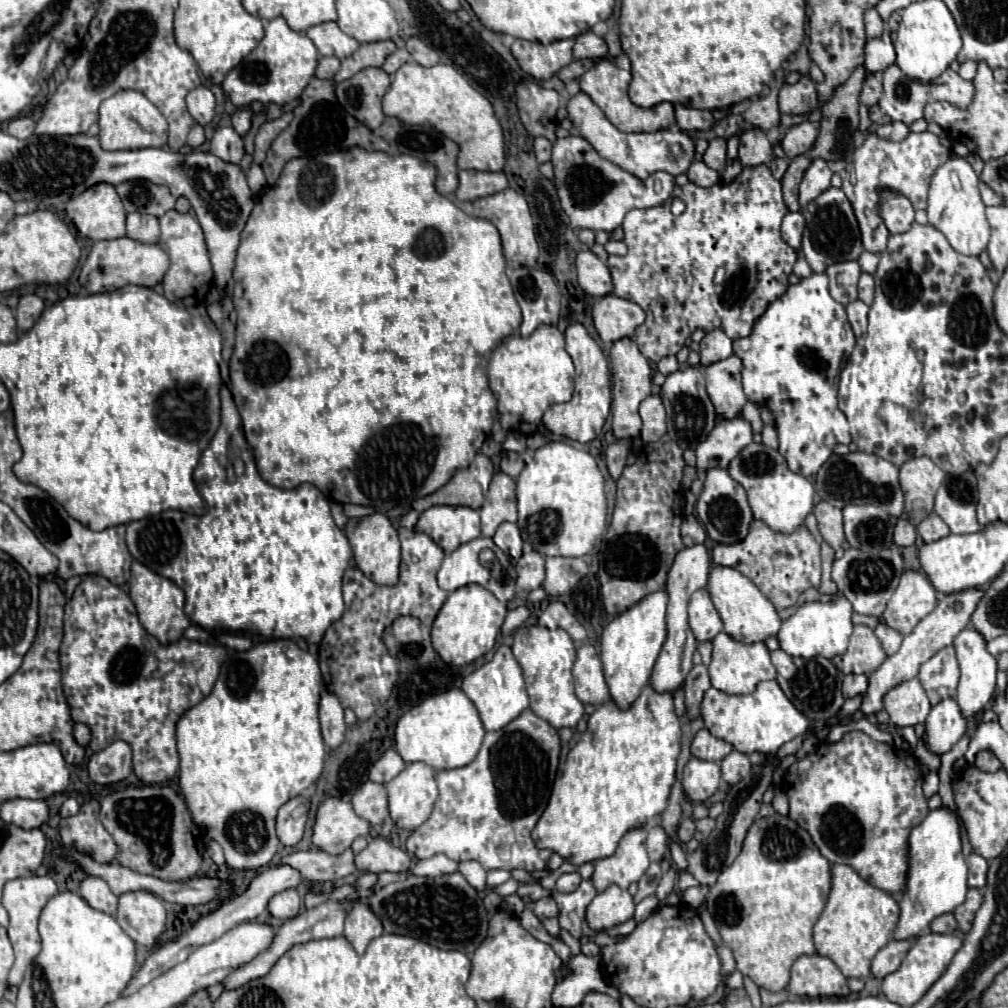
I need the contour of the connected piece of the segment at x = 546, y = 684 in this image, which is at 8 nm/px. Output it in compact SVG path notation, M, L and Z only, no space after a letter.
M524 626L514 634L512 652L522 666L534 714L550 722L554 728L574 728L584 714L584 704L574 694L572 664L576 658L576 644L572 638L562 628L548 630L542 626Z

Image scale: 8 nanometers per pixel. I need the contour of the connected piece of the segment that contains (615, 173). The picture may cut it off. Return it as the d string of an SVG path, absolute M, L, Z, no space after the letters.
M570 134L566 138L558 138L552 150L554 164L554 182L560 198L562 210L570 218L570 226L578 230L604 230L612 232L622 226L622 220L632 208L650 208L658 206L670 198L674 188L674 176L668 172L654 172L646 180L632 176L620 166L612 164L598 156L592 144L580 134Z

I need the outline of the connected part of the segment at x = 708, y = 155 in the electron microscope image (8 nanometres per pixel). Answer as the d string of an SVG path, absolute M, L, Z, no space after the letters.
M724 138L710 140L710 146L704 152L704 162L718 172L722 172L726 168L726 140Z

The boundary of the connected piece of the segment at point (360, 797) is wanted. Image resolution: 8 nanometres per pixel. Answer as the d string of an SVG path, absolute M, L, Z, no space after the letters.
M364 782L352 796L354 812L370 822L370 826L380 826L388 816L388 796L382 784Z

